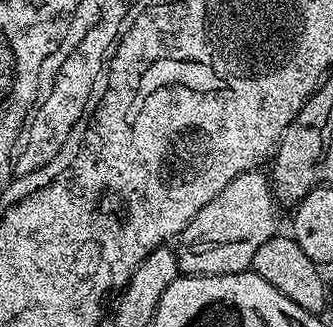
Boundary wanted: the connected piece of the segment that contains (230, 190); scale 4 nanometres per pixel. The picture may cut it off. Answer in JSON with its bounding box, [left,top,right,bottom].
[178,170,280,275]

